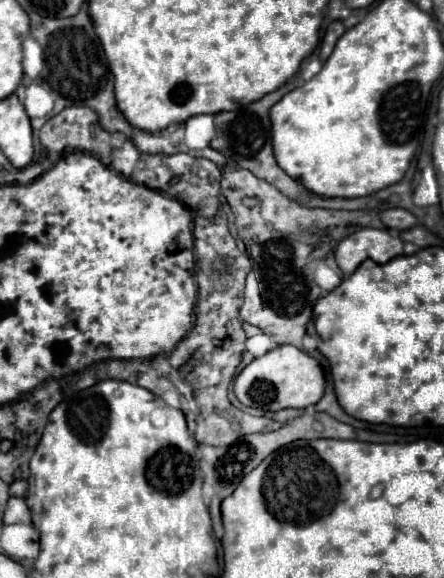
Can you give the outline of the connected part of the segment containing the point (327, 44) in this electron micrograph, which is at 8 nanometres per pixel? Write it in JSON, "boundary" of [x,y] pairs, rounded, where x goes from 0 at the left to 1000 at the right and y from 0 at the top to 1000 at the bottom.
{"boundary":[[[755,35],[755,38],[745,38],[745,42],[741,42],[741,48],[736,48],[732,62],[727,62],[723,87],[718,87],[718,100],[723,100],[723,104],[736,104],[736,100],[741,100],[741,93],[750,90],[755,76],[759,76],[759,69],[768,66],[768,59],[773,59],[773,55],[777,55],[777,45],[773,45],[773,38],[768,38],[768,35]]]}

